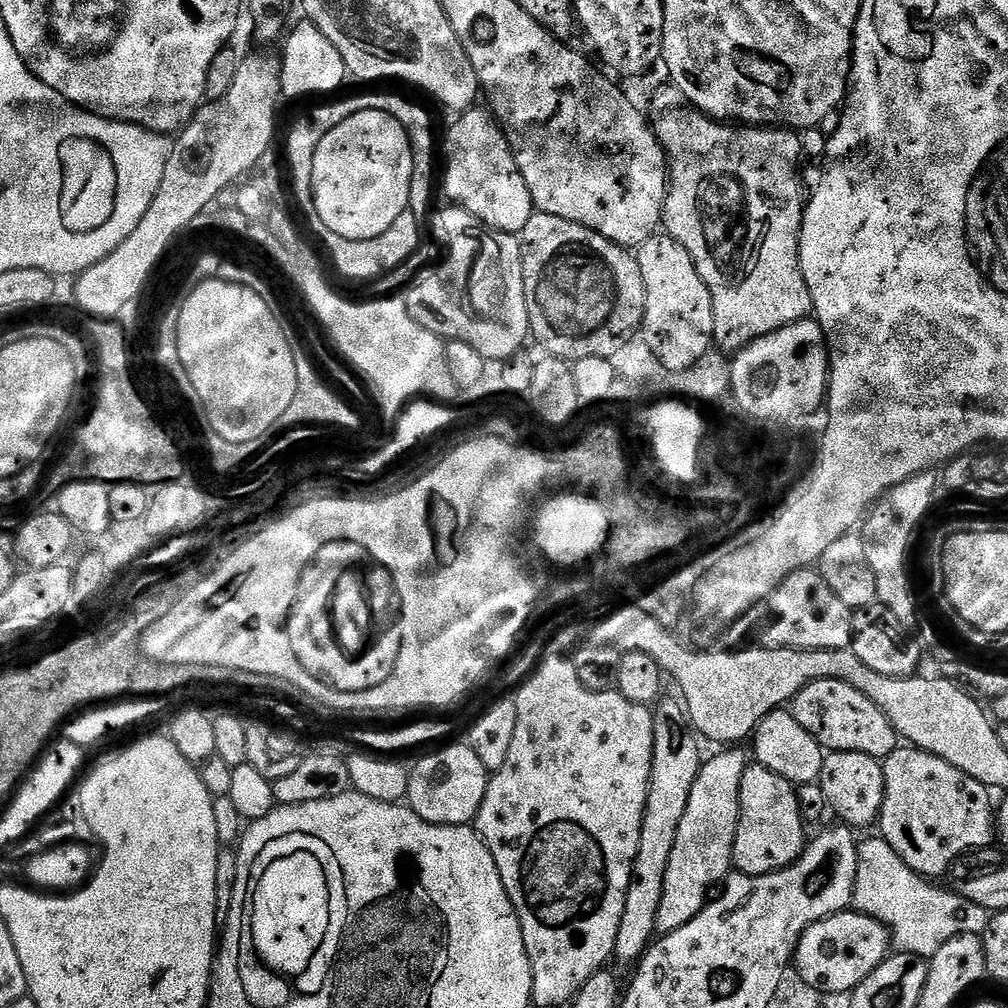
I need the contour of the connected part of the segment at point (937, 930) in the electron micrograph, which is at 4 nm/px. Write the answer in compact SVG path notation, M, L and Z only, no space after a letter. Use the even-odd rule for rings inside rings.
M874 836L866 841L862 840L856 849L856 878L853 892L853 909L880 921L885 925L891 935L893 947L903 954L912 954L925 960L931 959L932 954L937 953L950 940L958 934L974 934L982 936L988 929L991 913L977 903L970 902L959 891L952 892L938 886L934 886L929 879L910 870L902 858L895 854L883 837Z

